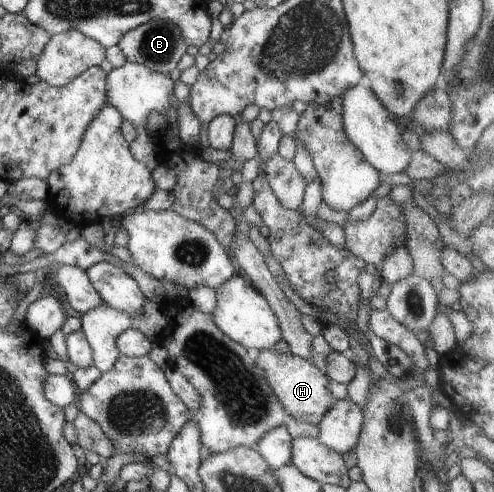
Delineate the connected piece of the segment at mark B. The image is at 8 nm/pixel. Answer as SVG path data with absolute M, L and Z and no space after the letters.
M156 19L137 26L118 42L129 63L169 75L185 54L187 45L177 24Z

